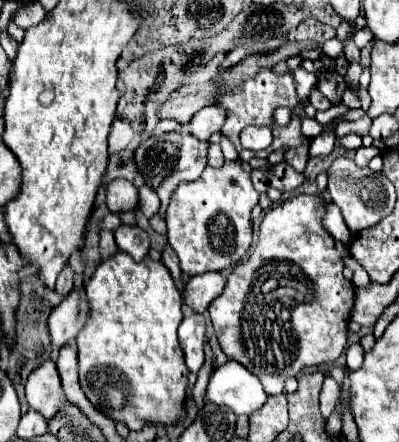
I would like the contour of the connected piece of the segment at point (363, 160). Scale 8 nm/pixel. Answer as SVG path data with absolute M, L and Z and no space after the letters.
M371 145L371 147L359 147L357 153L355 153L355 163L357 163L357 165L367 165L367 163L369 163L375 155L379 155L379 153L381 153L381 151L379 151L377 147L373 147L373 145Z

